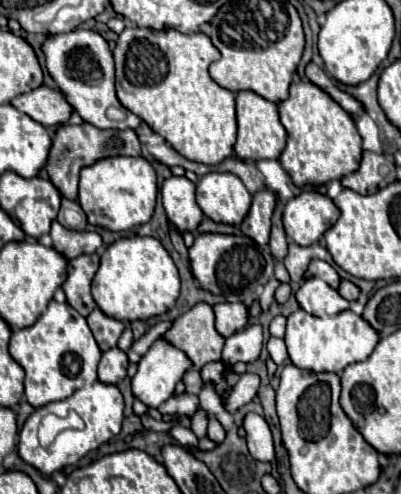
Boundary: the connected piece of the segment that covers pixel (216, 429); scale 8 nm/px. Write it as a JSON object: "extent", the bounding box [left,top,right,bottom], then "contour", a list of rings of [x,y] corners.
{"extent":[208,416,226,442],"contour":[[[212,416],[210,418],[210,422],[208,422],[208,436],[214,440],[214,442],[222,442],[224,440],[224,436],[226,436],[226,432],[224,432],[224,428],[222,428],[222,424]]]}

